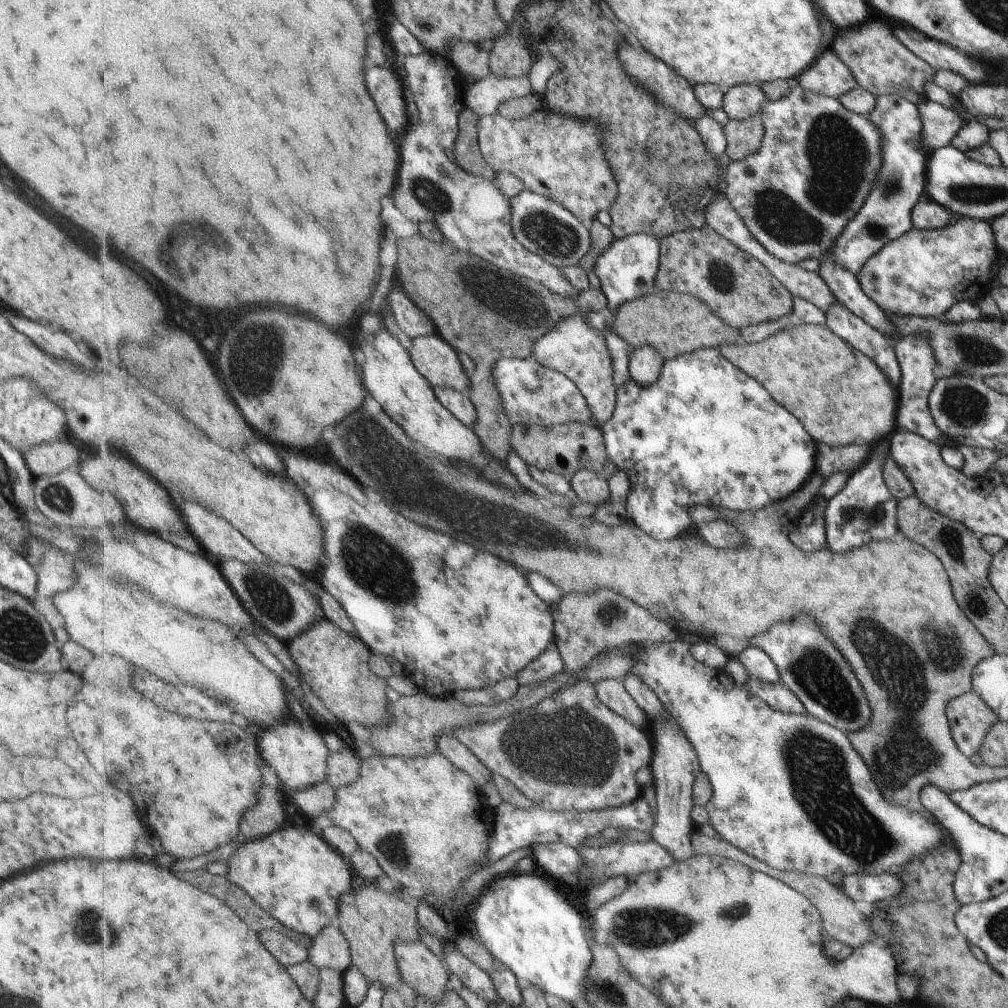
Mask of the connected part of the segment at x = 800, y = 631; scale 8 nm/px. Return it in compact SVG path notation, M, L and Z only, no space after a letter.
M799 615L790 623L781 621L754 637L751 646L762 648L770 655L783 686L799 699L807 714L844 733L857 732L869 722L870 708L852 668L809 615Z

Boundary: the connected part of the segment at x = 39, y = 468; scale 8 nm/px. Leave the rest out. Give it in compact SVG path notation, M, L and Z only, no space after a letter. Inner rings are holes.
M61 438L51 444L40 444L23 454L31 476L53 476L61 470L79 464L79 450L69 440Z

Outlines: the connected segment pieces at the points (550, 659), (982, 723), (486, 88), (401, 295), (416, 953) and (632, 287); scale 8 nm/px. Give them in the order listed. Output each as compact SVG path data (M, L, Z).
M555 634L555 640L552 642L550 648L537 660L527 665L526 668L515 677L521 686L528 687L554 679L559 673L563 673L565 668L566 666L562 659Z
M973 692L950 700L945 708L951 736L961 754L968 759L981 748L981 744L998 718L996 714Z
M490 73L484 79L467 86L466 106L481 118L495 115L507 99L521 98L533 94L528 76L508 77Z
M401 288L389 296L389 302L395 310L395 322L399 322L399 330L403 330L407 338L438 334L434 320L415 302L411 302Z
M396 943L402 978L432 1003L441 1003L450 989L449 969L423 943Z
M647 234L627 235L622 239L613 239L610 246L598 257L594 270L601 282L601 289L608 298L609 316L612 317L621 305L632 300L643 298L647 293L656 291L658 270L661 265L661 239L653 238Z

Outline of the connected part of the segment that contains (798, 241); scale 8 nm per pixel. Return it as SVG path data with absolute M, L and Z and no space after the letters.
M799 85L793 88L787 96L776 101L768 101L767 104L764 104L762 106L762 119L763 142L761 143L760 149L757 149L757 152L754 152L754 154L746 156L743 160L730 160L729 165L727 166L726 197L731 201L735 210L742 216L750 233L762 244L762 247L772 257L786 263L805 262L805 260L811 260L815 257L816 261L820 262L817 274L829 287L831 294L835 298L835 302L847 307L855 316L861 318L863 322L866 322L871 328L879 331L882 335L891 335L894 332L894 324L888 319L887 314L885 314L870 298L867 298L866 294L863 294L861 287L858 285L857 278L849 271L844 271L841 267L838 267L832 261L828 260L830 246L835 240L836 235L838 235L849 220L857 214L857 211L861 208L865 197L869 194L869 191L875 182L881 164L881 141L877 126L875 126L875 124L873 124L866 116L858 115L847 110L838 99L811 92Z

